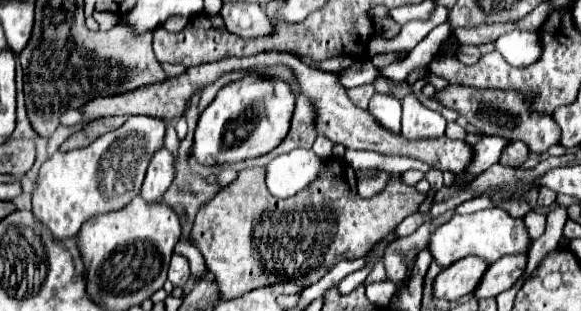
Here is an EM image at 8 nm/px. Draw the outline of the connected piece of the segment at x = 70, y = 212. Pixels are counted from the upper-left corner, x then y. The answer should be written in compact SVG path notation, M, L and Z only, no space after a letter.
M129 117L123 127L101 135L85 149L69 153L57 151L39 171L37 189L33 193L33 215L39 217L57 239L69 239L75 237L81 225L93 215L119 211L139 195L149 159L163 147L163 135L163 119Z

